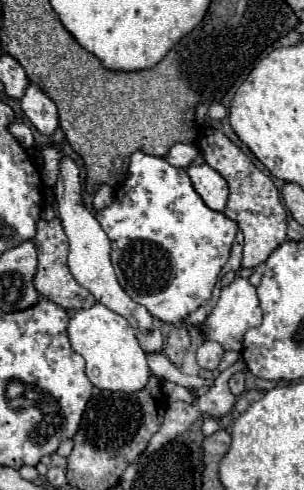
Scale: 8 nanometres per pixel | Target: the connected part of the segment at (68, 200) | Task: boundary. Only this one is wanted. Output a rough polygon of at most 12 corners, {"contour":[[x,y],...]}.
{"contour":[[61,161],[55,199],[69,237],[69,269],[123,315],[145,351],[163,337],[117,283],[109,239],[81,203],[79,167]]}

